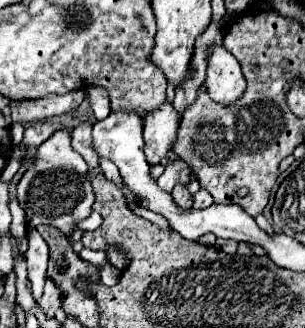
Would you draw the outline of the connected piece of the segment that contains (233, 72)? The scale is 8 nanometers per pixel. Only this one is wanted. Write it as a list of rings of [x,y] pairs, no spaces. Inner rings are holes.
[[[223,44],[209,46],[205,84],[207,94],[221,104],[231,104],[243,94],[245,80],[239,62]]]

